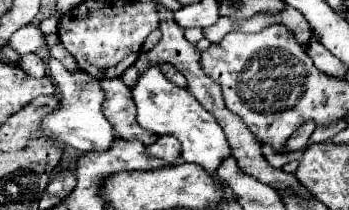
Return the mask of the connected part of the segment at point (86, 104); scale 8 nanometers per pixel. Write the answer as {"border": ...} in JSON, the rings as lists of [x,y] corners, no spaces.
{"border":[[[49,59],[51,71],[55,71],[55,81],[59,87],[61,97],[61,105],[59,109],[55,109],[53,113],[49,113],[43,123],[41,123],[41,131],[43,137],[59,141],[63,145],[71,145],[79,151],[107,151],[111,149],[113,139],[117,139],[115,129],[111,127],[111,123],[105,119],[101,105],[103,105],[103,93],[99,87],[99,81],[95,77],[89,77],[87,73],[69,73],[57,59]]]}

